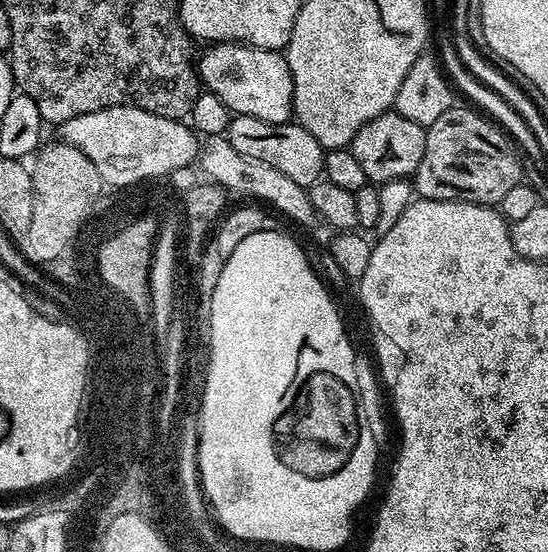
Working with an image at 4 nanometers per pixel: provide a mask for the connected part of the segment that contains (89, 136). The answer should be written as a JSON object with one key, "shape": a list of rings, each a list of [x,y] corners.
{"shape":[[[131,104],[68,118],[68,122],[57,125],[56,132],[62,135],[61,143],[76,146],[96,166],[102,182],[116,190],[141,185],[151,179],[149,176],[169,177],[174,170],[193,165],[200,156],[200,140],[189,123],[157,116]]]}

